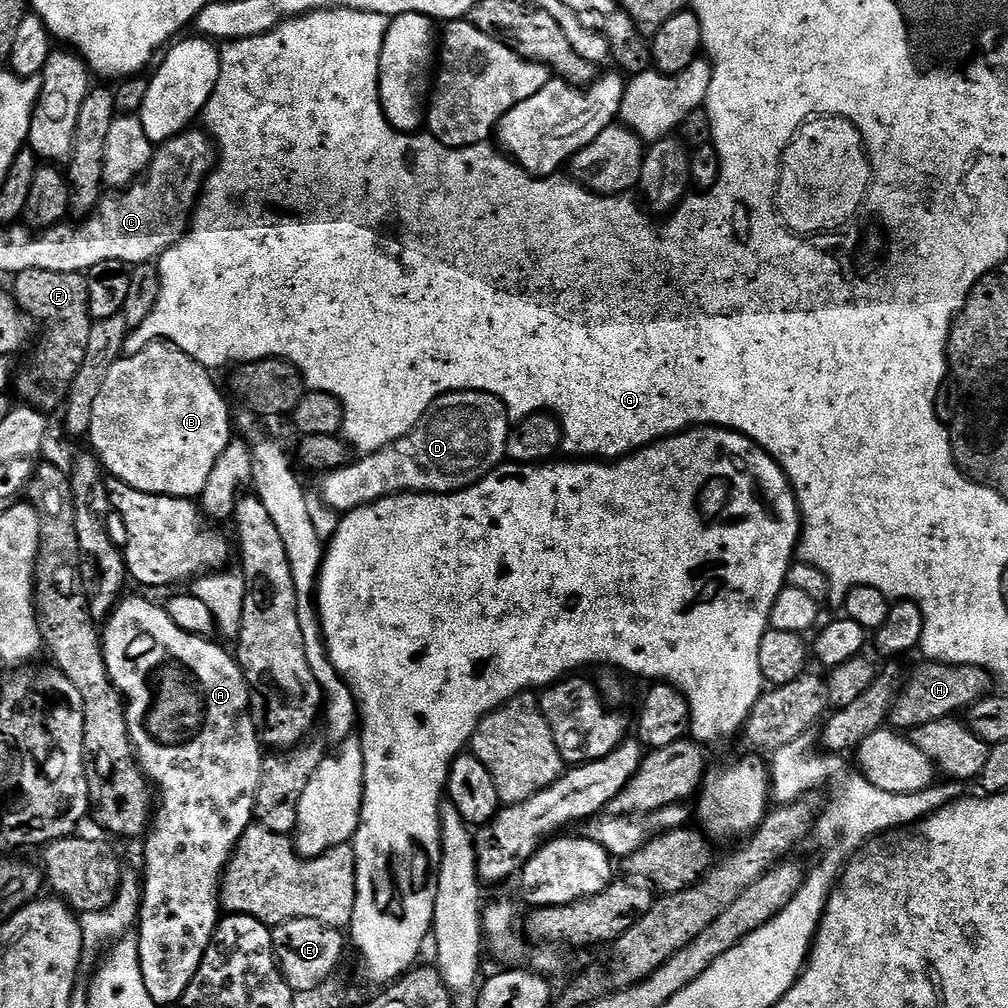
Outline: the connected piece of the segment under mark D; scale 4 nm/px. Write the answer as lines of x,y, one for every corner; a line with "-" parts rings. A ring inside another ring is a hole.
451,392
445,396
439,396
434,403
426,410
426,414
416,423
415,426
402,438
398,438
394,443
388,444
382,450
377,452
369,452
359,457
360,461
349,462
343,468
336,472
327,473
323,477
324,480
320,484
320,492
324,495
324,500
333,508
337,514
352,512
356,508
360,508
363,504
372,504
375,500
380,500
383,496
399,496
402,492
460,492
464,488
474,486
483,478
489,476
493,468
499,468
505,459
504,451
508,445
508,433
510,431
510,421
506,406
494,394
486,394
485,392

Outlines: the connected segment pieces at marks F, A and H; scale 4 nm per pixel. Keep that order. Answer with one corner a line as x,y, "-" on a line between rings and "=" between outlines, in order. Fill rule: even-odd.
22,270
15,273
10,287
20,311
33,321
44,320
44,333
35,341
32,365
15,373
14,392
21,401
41,410
59,409
67,397
78,370
86,358
86,338
94,323
88,305
88,277
83,272
54,270
-
60,404
60,405
59,405
=
129,595
121,599
108,617
102,628
102,643
104,646
104,661
108,667
110,678
119,690
124,702
124,717
128,723
128,734
132,739
132,747
136,749
136,759
140,761
140,768
148,777
151,787
158,793
158,803
154,808
154,815
150,827
143,837
144,843
144,876
142,875
142,895
140,910
142,924
144,920
144,936
140,940
140,965
142,966
142,982
146,982
146,990
150,990
150,998
158,1006
164,1004
179,1005
186,994
186,986
194,978
198,966
204,957
204,951
210,946
212,936
216,933
216,925
222,919
220,906
220,878
224,874
224,867
236,849
236,842
254,822
256,810
256,791
260,774
264,771
264,756
259,736
256,735
256,721
252,718
250,707
250,686
246,682
243,670
236,662
236,657
231,651
211,644
211,639
196,636
179,628
170,618
167,607
151,604
140,596
=
923,663
909,674
908,681
905,684
903,681
902,687
896,693
896,701
892,703
890,713
890,724
893,729
911,730
918,726
926,726
930,722
955,717
963,713
969,705
989,695
990,677
983,668
961,664

